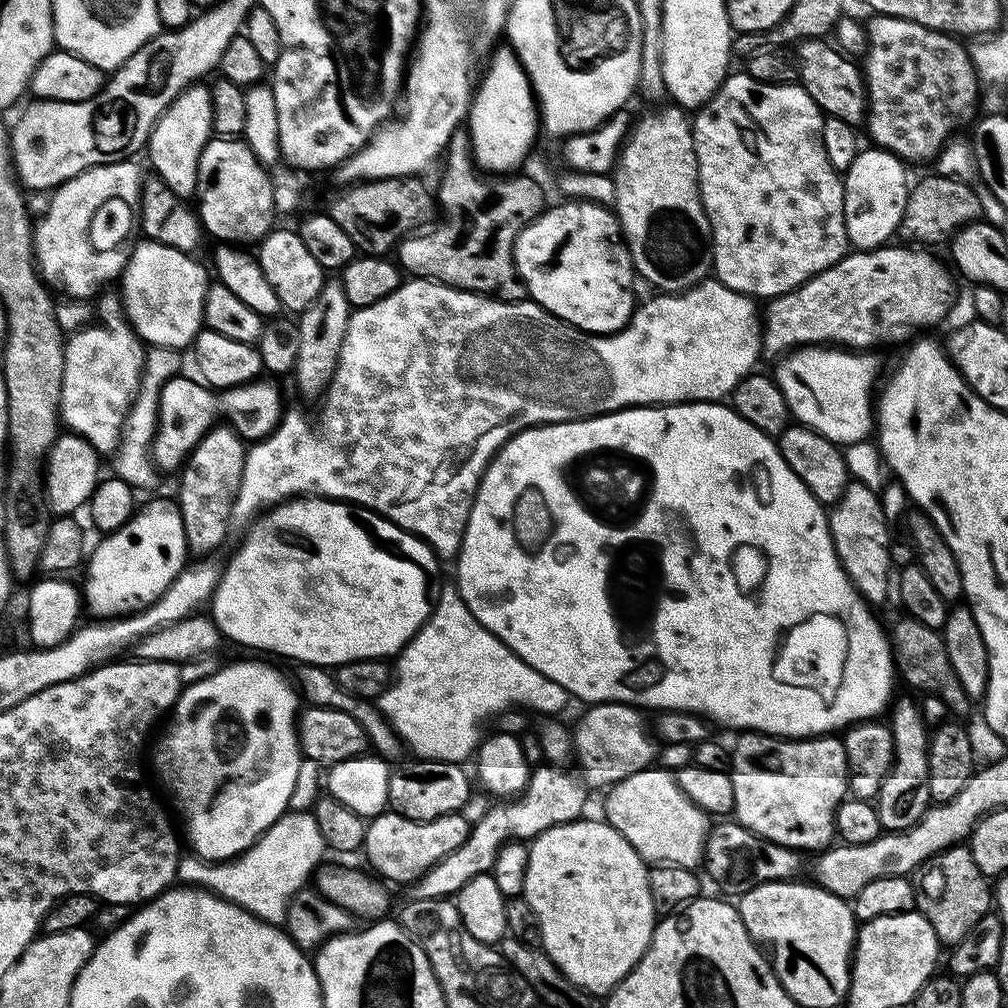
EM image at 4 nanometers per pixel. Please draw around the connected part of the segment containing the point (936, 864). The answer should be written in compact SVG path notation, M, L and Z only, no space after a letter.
M953 846L945 852L921 862L914 873L915 907L934 926L941 945L954 946L966 938L974 925L989 915L994 904L994 892L989 877L978 870L967 846Z

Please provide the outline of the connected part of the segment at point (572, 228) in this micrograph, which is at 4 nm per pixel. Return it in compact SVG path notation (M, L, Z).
M571 198L563 201L565 204L556 204L549 207L536 220L532 220L518 234L516 245L512 253L516 259L516 273L520 276L520 281L524 284L527 295L535 303L541 304L552 316L557 316L559 320L564 320L567 324L573 324L576 328L581 328L583 332L591 332L594 336L610 336L613 332L620 332L628 325L632 319L634 303L632 304L632 280L634 281L634 269L632 259L628 256L628 247L624 245L624 237L620 235L620 221L605 205L596 204L593 200L574 200Z

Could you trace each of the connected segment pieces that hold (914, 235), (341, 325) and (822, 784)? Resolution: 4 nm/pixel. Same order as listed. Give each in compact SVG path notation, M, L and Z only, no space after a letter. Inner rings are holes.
M931 174L924 176L920 181L913 183L908 189L905 212L898 229L899 235L904 235L905 241L916 246L932 246L940 244L956 235L959 228L981 219L980 196L975 192L971 183L964 183L954 177Z
M338 278L325 279L324 288L316 299L299 313L298 326L298 362L294 369L296 388L308 400L319 401L323 397L328 383L334 378L334 370L338 366L338 354L342 350L342 338L346 338L346 326L350 326L353 306L346 298L346 290L342 290L342 282Z
M747 730L737 736L740 737L730 744L730 775L734 782L732 812L736 823L764 840L795 848L804 854L816 854L829 847L837 835L836 812L849 795L848 763L843 739L836 734L785 738Z

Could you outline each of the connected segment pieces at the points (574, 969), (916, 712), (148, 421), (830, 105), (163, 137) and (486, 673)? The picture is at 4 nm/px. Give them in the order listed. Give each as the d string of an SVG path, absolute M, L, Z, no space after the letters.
M581 818L554 826L531 841L529 848L532 849L524 868L523 899L536 916L542 951L574 986L593 997L603 997L634 970L642 954L646 954L652 931L656 929L658 917L654 898L650 898L649 865L618 830L600 818Z
M908 698L893 703L890 727L894 740L894 762L888 776L882 782L874 801L878 822L884 832L904 832L913 828L933 803L930 794L930 762L928 761L929 729L921 709Z
M153 347L147 353L144 361L144 374L140 382L140 391L132 406L128 410L128 417L124 420L122 439L114 453L116 459L115 475L119 479L132 485L133 489L148 488L158 477L150 455L152 437L156 435L156 418L160 410L160 391L162 386L173 376L177 375L181 353L175 348Z
M827 39L802 40L795 45L796 71L800 87L814 98L821 112L853 126L865 123L868 114L868 92L864 89L864 73L855 59L849 58L835 43Z
M203 83L194 84L180 94L174 103L162 114L160 121L154 126L152 137L148 139L146 156L152 159L151 171L163 180L164 185L174 194L188 198L196 191L198 182L198 162L205 146L208 145L210 137L213 135L212 129L212 93Z
M455 587L441 590L440 604L438 600L431 616L419 625L416 635L409 640L408 645L399 649L395 660L394 679L379 696L378 707L401 741L411 751L413 748L417 757L425 760L445 760L451 764L464 762L468 755L471 757L477 751L477 741L481 739L480 727L488 719L489 723L497 714L508 709L533 708L536 714L552 718L570 703L565 688L558 686L558 682L550 682L546 674L538 674L534 666L522 662L518 654L510 651L493 632L486 630L486 626L478 622L478 618L474 618Z

